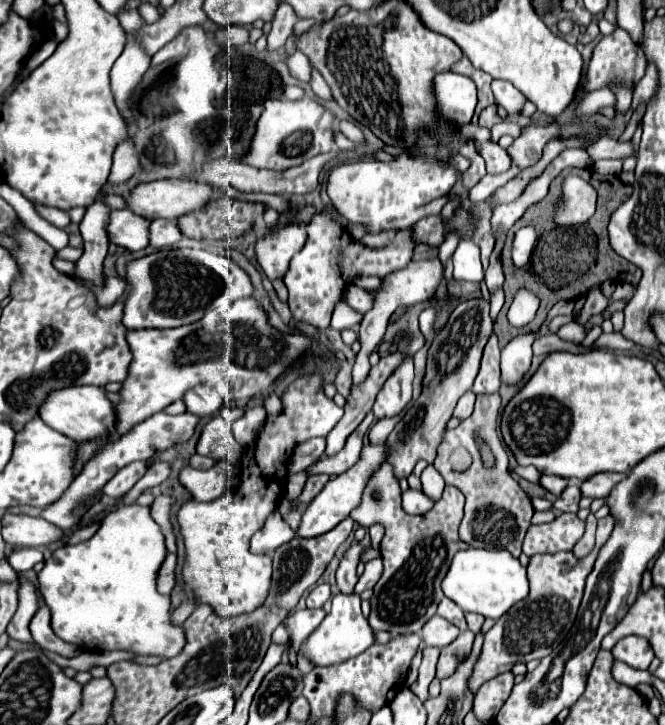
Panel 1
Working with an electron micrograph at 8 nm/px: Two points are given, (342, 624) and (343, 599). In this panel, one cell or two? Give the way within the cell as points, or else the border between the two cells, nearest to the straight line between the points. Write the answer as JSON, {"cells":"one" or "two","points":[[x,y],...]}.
{"cells":"one","points":[[347,611]]}

